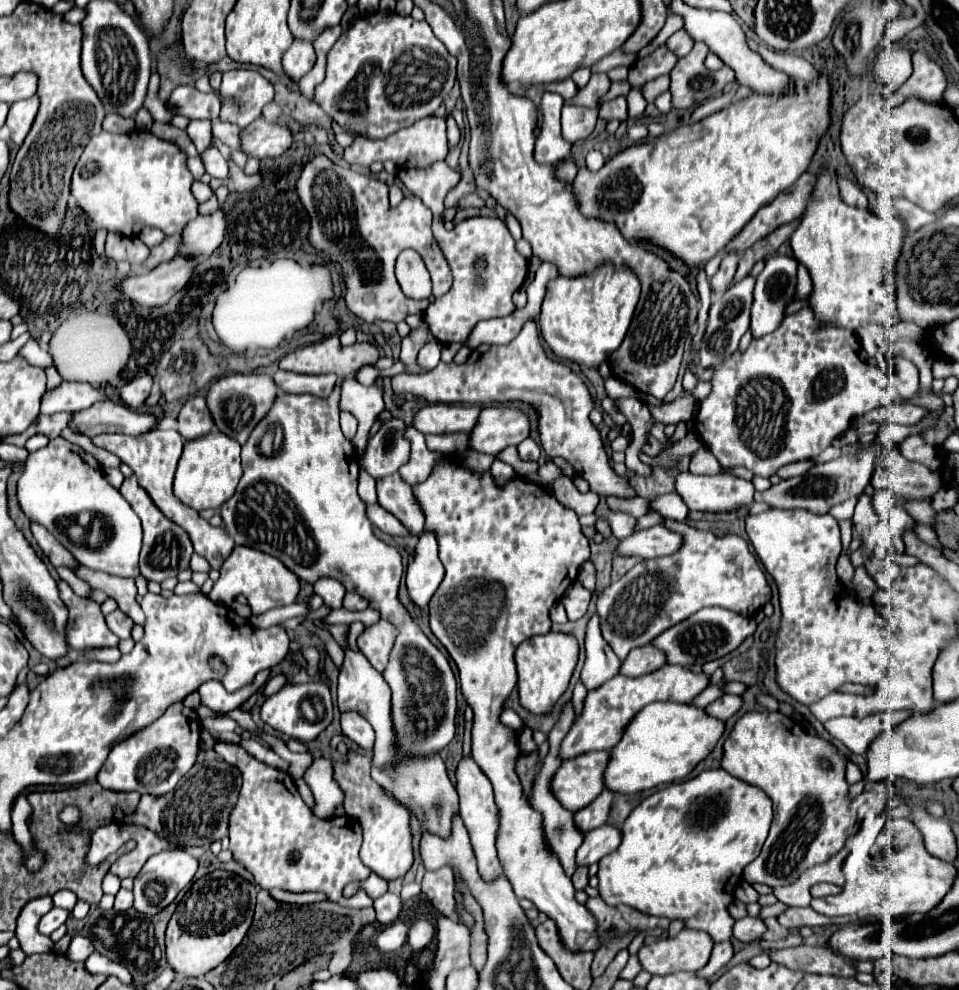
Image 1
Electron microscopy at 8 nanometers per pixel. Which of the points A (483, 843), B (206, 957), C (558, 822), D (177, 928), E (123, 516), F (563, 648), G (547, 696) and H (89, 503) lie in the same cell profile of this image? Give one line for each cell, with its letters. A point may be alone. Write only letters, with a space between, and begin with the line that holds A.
A
B D
C
E H
F G

